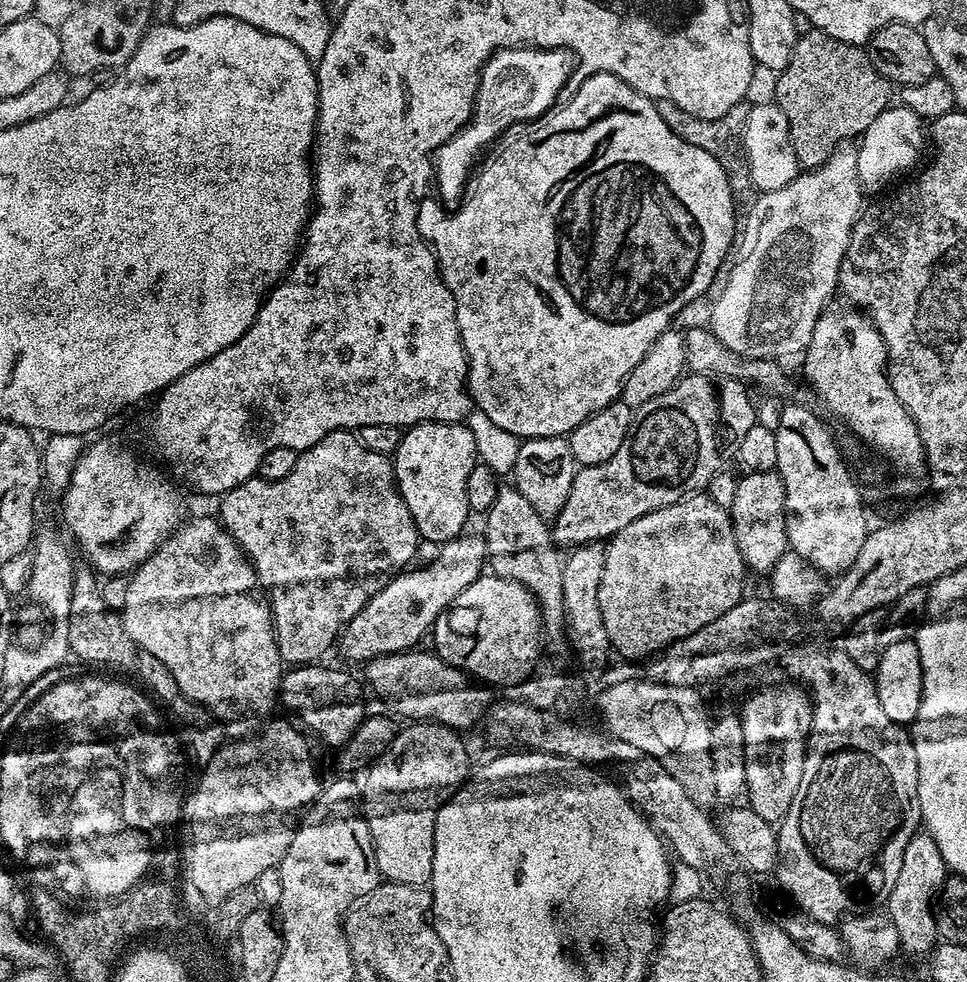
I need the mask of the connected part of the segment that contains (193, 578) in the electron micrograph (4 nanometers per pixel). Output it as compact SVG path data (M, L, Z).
M189 519L181 524L172 535L165 538L156 547L154 555L145 564L141 564L135 572L131 573L126 590L126 606L122 610L124 629L126 634L130 634L130 638L136 643L140 652L154 654L154 658L158 658L158 662L162 662L162 666L166 666L166 670L170 670L170 674L174 674L174 682L178 682L180 696L185 701L207 710L217 721L223 722L225 725L232 724L233 733L231 732L231 735L236 738L244 738L255 733L261 727L262 722L267 721L273 715L273 713L271 714L272 707L277 707L278 704L282 661L276 641L276 628L272 625L272 605L265 599L258 587L256 572L252 568L252 563L249 562L248 557L238 546L238 542L224 528L219 519L191 520Z

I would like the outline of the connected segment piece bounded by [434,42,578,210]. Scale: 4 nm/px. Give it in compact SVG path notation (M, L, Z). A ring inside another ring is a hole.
M526 42L520 48L501 48L488 59L480 73L471 120L434 153L434 184L440 187L440 200L448 210L465 199L464 179L472 168L476 151L498 139L511 124L543 117L561 99L560 91L567 86L568 79L573 79L577 63L566 48L531 48Z

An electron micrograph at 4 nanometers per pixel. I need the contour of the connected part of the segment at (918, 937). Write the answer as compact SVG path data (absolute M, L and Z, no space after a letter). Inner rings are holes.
M917 830L906 842L906 851L902 853L902 870L898 870L898 878L894 886L888 889L888 910L886 916L897 930L900 952L908 956L927 957L938 943L936 931L936 914L934 901L944 887L948 867L944 864L938 844L927 830Z

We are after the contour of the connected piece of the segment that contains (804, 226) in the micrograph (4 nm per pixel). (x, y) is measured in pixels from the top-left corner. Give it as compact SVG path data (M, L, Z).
M841 146L835 148L830 154L830 158L822 166L811 170L801 171L793 178L789 184L782 186L782 190L774 190L773 192L759 193L755 198L756 205L748 212L748 225L743 225L742 236L744 232L744 241L740 244L740 257L736 260L736 265L728 272L728 281L724 284L724 289L720 292L720 297L713 299L712 303L712 321L710 330L718 338L718 342L722 342L722 346L726 350L730 350L739 356L746 358L758 358L759 360L770 360L773 358L785 358L784 356L792 356L803 353L808 347L810 338L814 334L814 326L818 322L818 318L829 307L828 299L831 298L832 292L837 291L840 282L840 263L848 249L848 243L852 237L852 228L856 224L856 219L862 211L862 203L860 204L860 196L862 197L862 189L860 179L858 178L858 154L856 148L852 146Z

